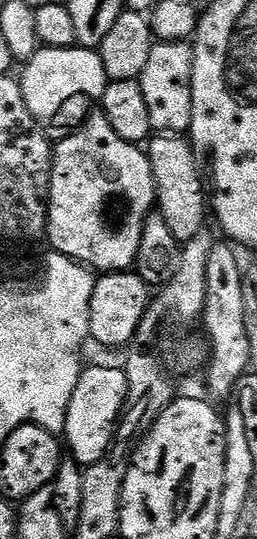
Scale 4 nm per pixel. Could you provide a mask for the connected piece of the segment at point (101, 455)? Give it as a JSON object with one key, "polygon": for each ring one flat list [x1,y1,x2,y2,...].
{"polygon":[[91,366,80,373,77,388,73,388,73,400,69,400,65,446,70,457,86,468,108,457,117,434,115,421,120,421,127,400,127,371,115,366]]}

